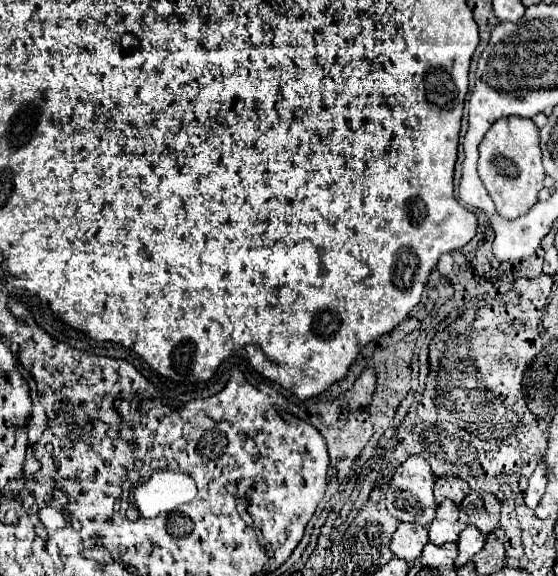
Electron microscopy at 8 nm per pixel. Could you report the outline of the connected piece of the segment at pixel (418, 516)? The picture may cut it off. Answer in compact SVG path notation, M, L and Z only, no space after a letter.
M414 455L406 459L394 473L394 479L390 481L390 489L386 493L386 507L388 511L406 523L420 523L420 525L430 525L434 515L436 515L436 501L432 495L434 487L434 475L430 471L430 465L426 459Z

